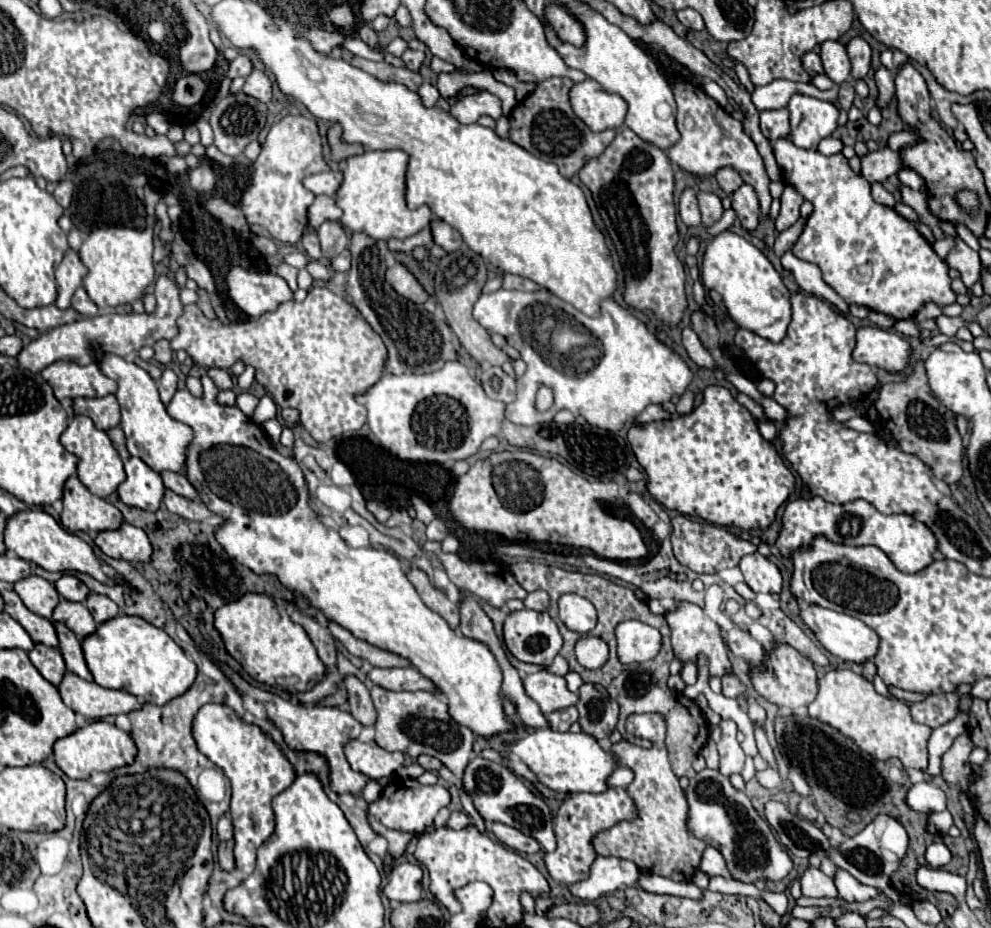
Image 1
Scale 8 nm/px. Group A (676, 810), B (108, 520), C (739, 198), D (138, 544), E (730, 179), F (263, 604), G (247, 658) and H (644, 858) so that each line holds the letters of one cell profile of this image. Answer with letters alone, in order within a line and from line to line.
A H
B
C
D
E
F G

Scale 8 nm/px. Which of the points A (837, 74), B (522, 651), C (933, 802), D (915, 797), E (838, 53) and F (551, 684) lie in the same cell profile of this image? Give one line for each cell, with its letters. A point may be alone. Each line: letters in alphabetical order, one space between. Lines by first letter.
A E
B
C D
F

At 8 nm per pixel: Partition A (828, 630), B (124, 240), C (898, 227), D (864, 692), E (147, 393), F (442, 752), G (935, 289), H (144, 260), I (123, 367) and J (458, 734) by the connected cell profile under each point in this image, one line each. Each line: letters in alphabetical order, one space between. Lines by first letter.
A
B H
C G
D
E I
F J

